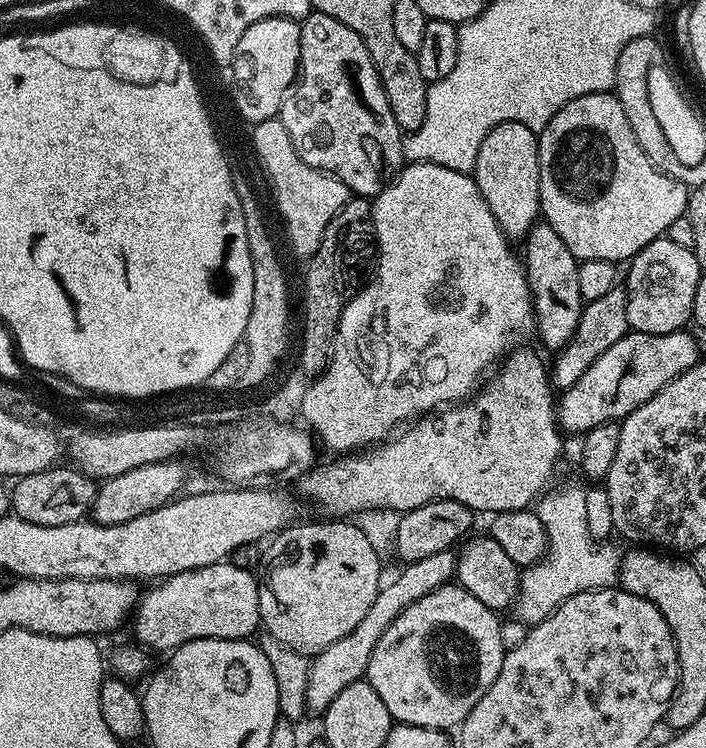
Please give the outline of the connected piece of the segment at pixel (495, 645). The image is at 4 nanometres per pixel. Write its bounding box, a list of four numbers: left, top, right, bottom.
[366,582,506,730]

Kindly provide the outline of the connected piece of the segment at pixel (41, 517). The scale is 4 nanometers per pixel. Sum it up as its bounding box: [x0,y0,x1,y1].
[11,466,97,526]

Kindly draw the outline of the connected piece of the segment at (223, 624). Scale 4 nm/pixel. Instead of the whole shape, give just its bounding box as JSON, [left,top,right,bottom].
[130,562,261,653]

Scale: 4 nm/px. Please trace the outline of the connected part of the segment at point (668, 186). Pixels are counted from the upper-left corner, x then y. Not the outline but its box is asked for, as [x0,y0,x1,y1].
[538,92,689,261]

